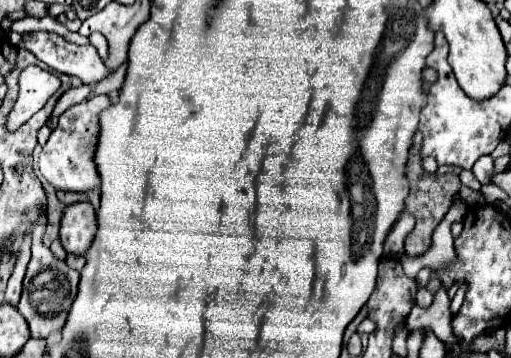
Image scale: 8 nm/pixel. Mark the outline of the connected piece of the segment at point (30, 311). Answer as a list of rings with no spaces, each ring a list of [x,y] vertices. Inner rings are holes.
[[[37,223],[33,231],[33,261],[29,261],[29,269],[23,279],[23,295],[17,305],[19,313],[29,323],[33,339],[47,339],[51,333],[61,331],[79,287],[79,271],[71,269],[65,261],[57,261],[53,253],[45,245],[41,245],[43,233],[45,223]]]

